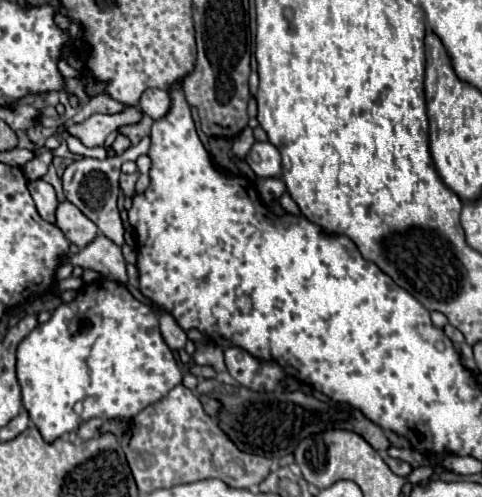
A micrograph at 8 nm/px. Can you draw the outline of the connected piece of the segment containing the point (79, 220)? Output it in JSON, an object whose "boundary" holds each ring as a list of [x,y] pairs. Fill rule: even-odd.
{"boundary":[[[70,201],[58,203],[56,225],[66,235],[66,239],[78,245],[80,249],[86,247],[98,235],[98,227],[86,215],[82,215],[82,211]]]}

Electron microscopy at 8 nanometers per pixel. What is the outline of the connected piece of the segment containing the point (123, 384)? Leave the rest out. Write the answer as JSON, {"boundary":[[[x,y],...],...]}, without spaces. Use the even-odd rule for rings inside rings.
{"boundary":[[[110,279],[84,285],[74,301],[60,305],[50,321],[38,325],[18,345],[16,359],[24,409],[46,443],[92,417],[134,417],[182,383],[174,353],[160,335],[158,315],[122,283]],[[76,401],[84,405],[82,415],[74,411]]]}

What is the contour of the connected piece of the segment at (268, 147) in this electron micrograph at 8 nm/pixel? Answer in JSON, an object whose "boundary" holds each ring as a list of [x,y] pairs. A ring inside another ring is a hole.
{"boundary":[[[256,141],[246,155],[246,163],[258,177],[280,177],[280,151],[272,143]]]}

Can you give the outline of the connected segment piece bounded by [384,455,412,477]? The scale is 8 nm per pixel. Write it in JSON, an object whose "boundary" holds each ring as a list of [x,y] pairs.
{"boundary":[[[384,455],[384,461],[386,461],[386,465],[388,465],[396,475],[400,475],[400,477],[406,477],[406,475],[412,471],[412,467],[410,467],[406,461],[392,459],[392,457],[388,457],[388,455]]]}

